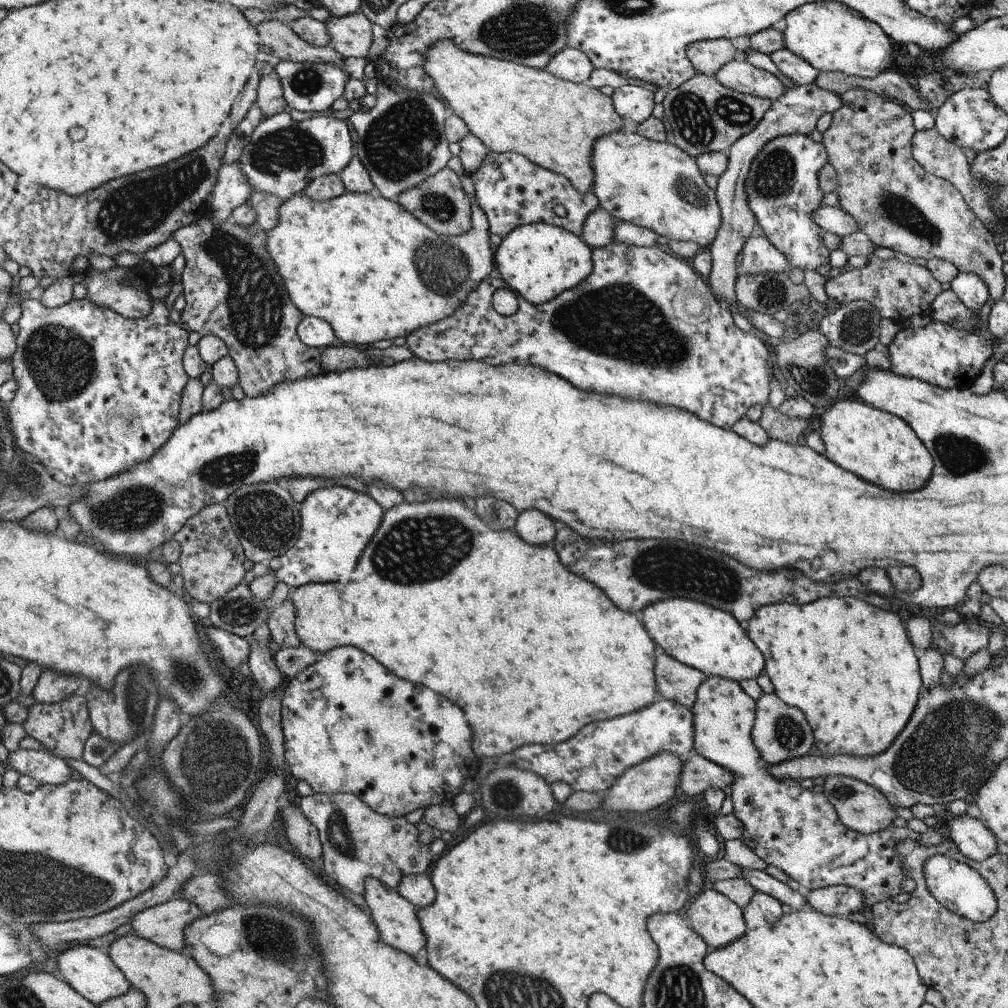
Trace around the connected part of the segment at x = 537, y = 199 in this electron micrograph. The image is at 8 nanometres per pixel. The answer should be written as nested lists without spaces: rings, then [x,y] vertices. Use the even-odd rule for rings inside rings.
[[[489,152],[481,167],[470,177],[473,180],[476,191],[474,202],[487,216],[490,234],[498,234],[502,239],[509,232],[512,232],[514,228],[532,223],[556,225],[580,237],[584,221],[592,211],[599,207],[599,200],[595,194],[578,192],[565,176],[539,167],[520,153]]]

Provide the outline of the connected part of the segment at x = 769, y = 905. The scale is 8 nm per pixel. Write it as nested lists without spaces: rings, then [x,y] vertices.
[[[756,891],[743,913],[748,929],[769,927],[783,915],[782,903],[765,892]]]

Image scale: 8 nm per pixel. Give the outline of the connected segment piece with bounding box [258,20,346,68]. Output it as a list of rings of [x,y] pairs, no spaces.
[[[279,20],[265,21],[258,25],[258,32],[262,35],[262,52],[272,54],[282,61],[330,63],[344,67],[346,58],[334,47],[330,44],[323,47],[309,45],[289,27],[289,22],[282,24]]]

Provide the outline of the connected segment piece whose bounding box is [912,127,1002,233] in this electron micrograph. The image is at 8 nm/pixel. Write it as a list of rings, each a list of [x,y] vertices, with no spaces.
[[[934,127],[931,130],[927,131],[916,131],[913,136],[912,143],[912,154],[916,159],[918,164],[922,165],[922,168],[925,168],[930,174],[935,174],[936,176],[946,179],[950,184],[953,184],[960,194],[964,197],[966,204],[974,211],[974,214],[987,226],[987,229],[990,229],[992,232],[996,232],[993,229],[994,224],[1000,223],[1001,219],[993,212],[994,209],[991,208],[989,202],[993,199],[995,190],[997,187],[991,183],[986,183],[980,179],[975,179],[971,174],[971,165],[968,164],[968,159],[966,159],[966,154],[964,150],[961,149],[957,144],[954,144],[952,141],[946,140]]]

